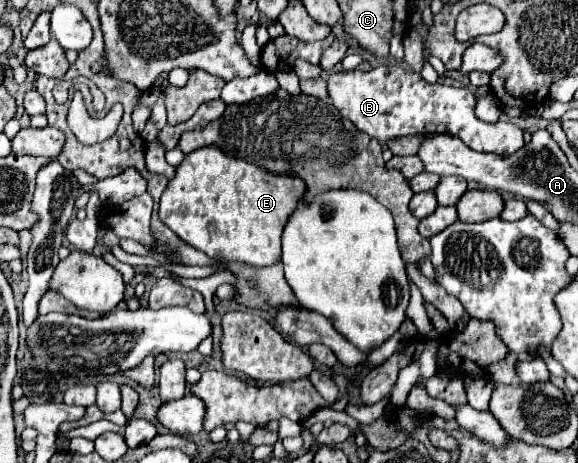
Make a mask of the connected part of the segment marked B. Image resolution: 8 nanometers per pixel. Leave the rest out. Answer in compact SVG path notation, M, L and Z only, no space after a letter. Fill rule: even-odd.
M378 65L370 71L340 71L328 77L328 97L342 117L350 119L360 131L378 139L382 145L388 139L402 135L448 133L460 137L470 149L480 153L498 153L510 157L524 145L522 129L510 121L484 123L476 119L476 97L470 89L426 83L418 73L404 71L396 65Z

